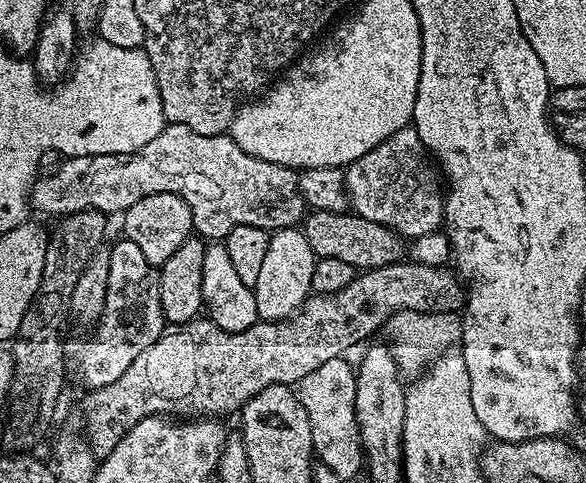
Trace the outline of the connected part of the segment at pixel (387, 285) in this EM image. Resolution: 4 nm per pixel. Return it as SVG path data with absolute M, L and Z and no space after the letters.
M407 259L402 263L386 265L380 269L360 272L345 288L336 293L311 295L298 312L281 321L257 320L247 330L230 333L208 319L186 321L184 325L168 328L157 340L149 343L121 379L105 387L88 392L83 405L83 417L87 420L86 440L102 459L121 443L121 439L141 419L169 417L172 419L223 419L226 413L238 414L246 401L253 399L270 385L298 386L309 371L317 371L321 363L344 356L354 345L362 346L375 332L382 330L395 313L411 310L415 313L458 314L465 305L465 289L460 278L450 268L437 265L417 265Z

